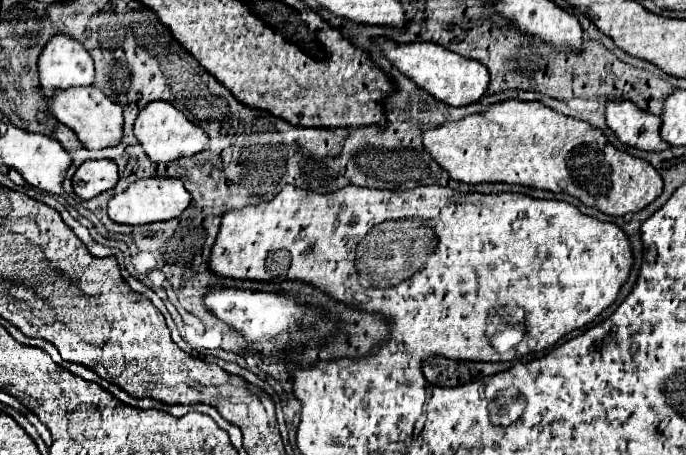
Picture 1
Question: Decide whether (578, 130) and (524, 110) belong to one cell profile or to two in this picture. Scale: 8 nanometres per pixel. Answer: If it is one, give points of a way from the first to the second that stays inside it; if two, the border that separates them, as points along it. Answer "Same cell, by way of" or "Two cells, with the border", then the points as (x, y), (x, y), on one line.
Same cell, by way of (555, 143)

